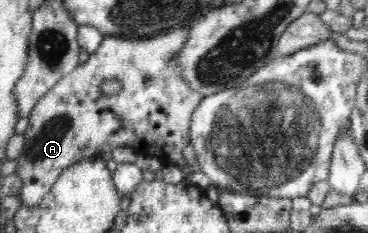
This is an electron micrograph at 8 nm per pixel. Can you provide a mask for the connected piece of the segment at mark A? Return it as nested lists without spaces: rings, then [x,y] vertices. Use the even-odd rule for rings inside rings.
[[[181,27],[181,29],[175,29],[171,33],[160,34],[151,38],[142,39],[121,39],[113,36],[105,36],[101,46],[97,48],[93,53],[89,54],[89,60],[85,61],[82,65],[79,65],[76,69],[73,69],[72,73],[65,75],[59,82],[57,82],[35,105],[31,110],[29,123],[27,130],[22,134],[25,136],[25,145],[20,156],[16,159],[18,168],[16,169],[19,179],[23,181],[21,190],[18,191],[18,197],[22,201],[23,206],[33,207],[36,206],[46,193],[53,187],[55,180],[61,175],[61,172],[71,165],[76,164],[80,160],[93,158],[99,156],[100,153],[106,151],[113,151],[121,147],[129,147],[138,156],[153,156],[161,160],[163,165],[173,164],[184,172],[187,160],[183,157],[183,149],[190,145],[191,139],[191,118],[195,108],[199,105],[199,102],[204,98],[197,93],[194,89],[189,87],[189,84],[183,80],[183,70],[179,68],[179,64],[175,62],[175,54],[181,51],[182,47],[190,39],[190,35],[187,35],[187,27]],[[109,79],[119,80],[121,82],[121,91],[115,93],[115,95],[103,95],[100,85]]]

